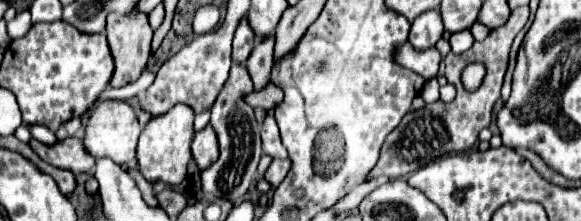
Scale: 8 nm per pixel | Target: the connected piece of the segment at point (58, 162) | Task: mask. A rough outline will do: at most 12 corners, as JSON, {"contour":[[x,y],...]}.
{"contour":[[32,138],[30,148],[56,168],[84,174],[94,168],[82,138],[48,146]]}

